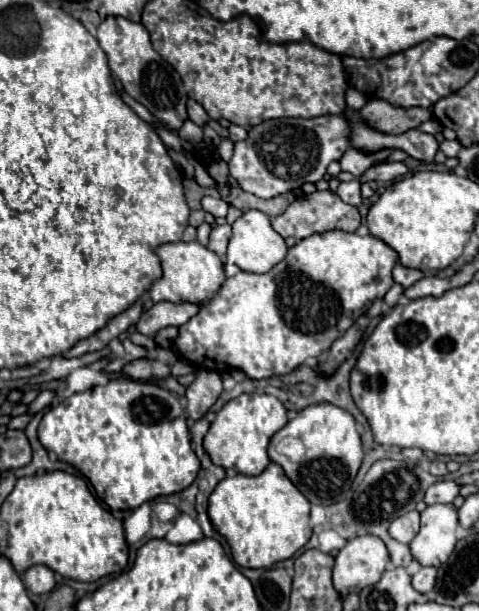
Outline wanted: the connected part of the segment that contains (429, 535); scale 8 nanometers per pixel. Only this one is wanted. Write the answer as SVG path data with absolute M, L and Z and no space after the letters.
M453 503L427 505L421 513L421 529L409 543L413 557L421 565L443 565L457 543L457 527L457 509Z

